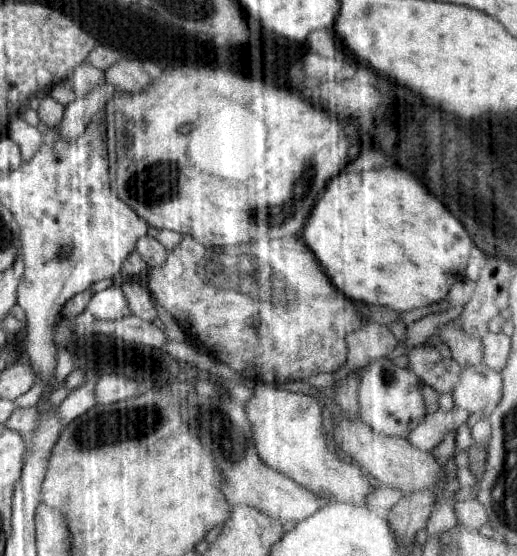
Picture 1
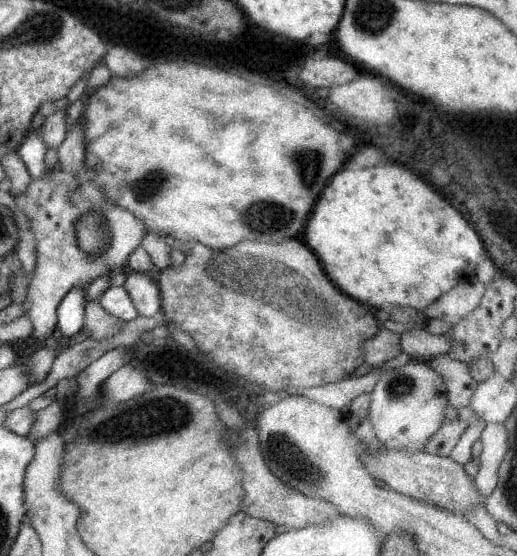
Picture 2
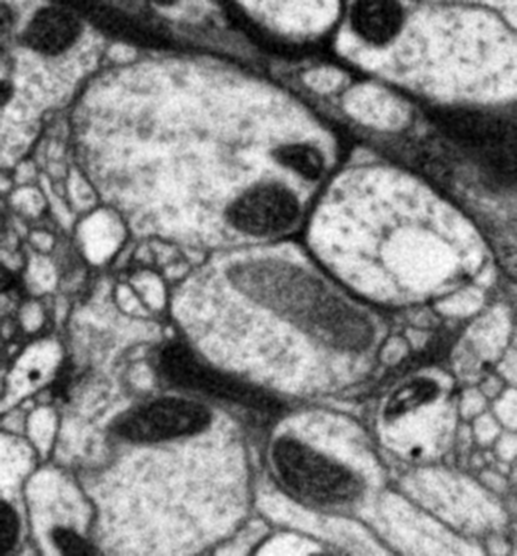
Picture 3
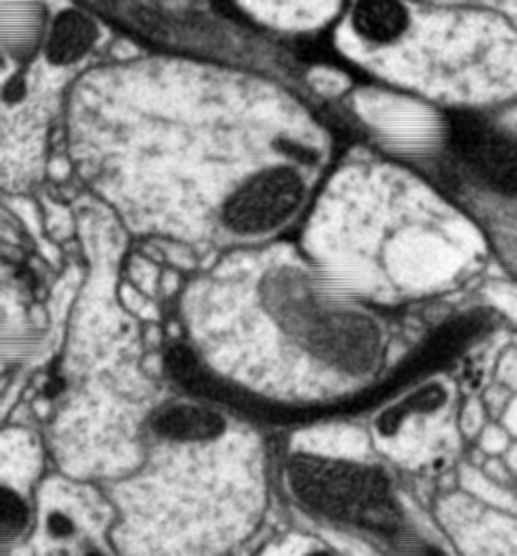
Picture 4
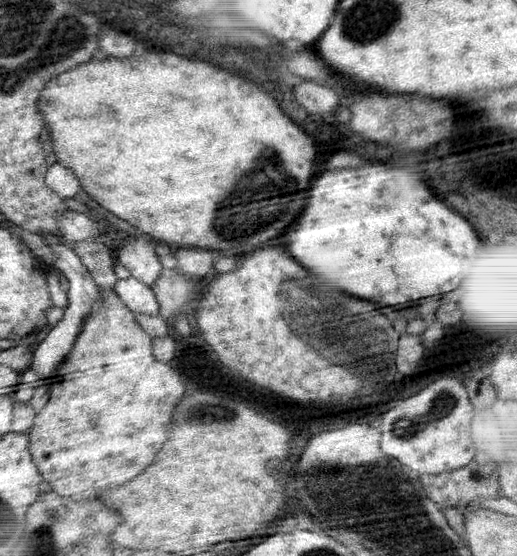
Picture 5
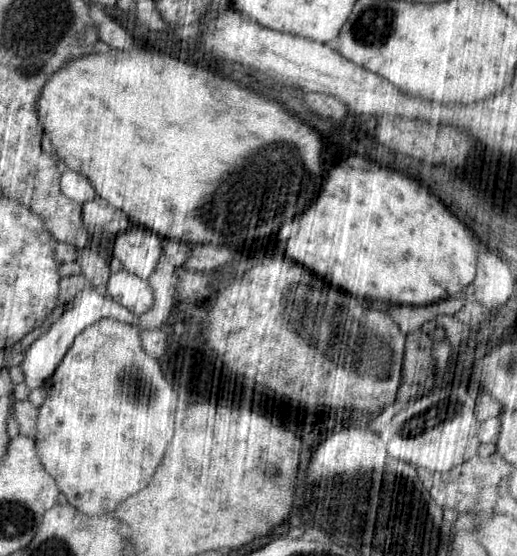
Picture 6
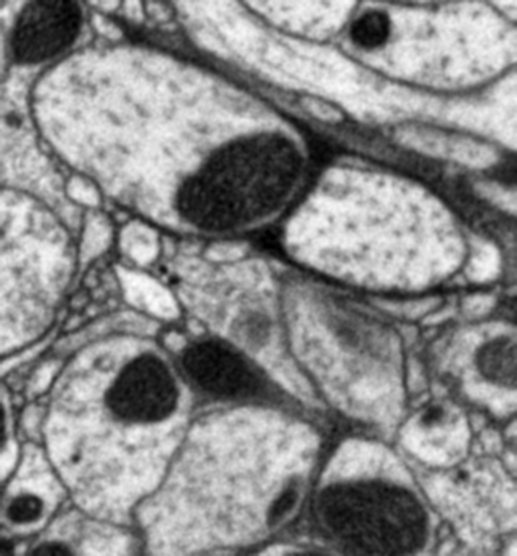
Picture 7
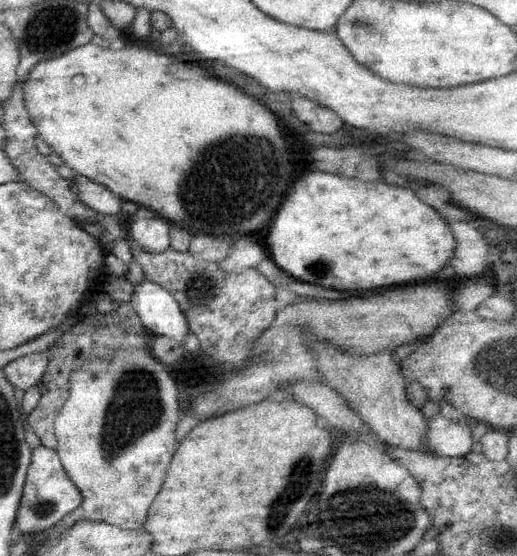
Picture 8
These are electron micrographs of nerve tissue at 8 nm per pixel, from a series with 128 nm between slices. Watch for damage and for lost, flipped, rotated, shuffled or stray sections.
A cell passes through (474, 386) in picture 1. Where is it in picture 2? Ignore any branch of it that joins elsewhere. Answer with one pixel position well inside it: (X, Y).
(494, 401)

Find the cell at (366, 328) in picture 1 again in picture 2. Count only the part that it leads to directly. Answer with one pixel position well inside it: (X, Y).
(385, 345)

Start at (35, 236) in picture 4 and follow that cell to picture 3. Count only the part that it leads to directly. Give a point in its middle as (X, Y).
(28, 201)

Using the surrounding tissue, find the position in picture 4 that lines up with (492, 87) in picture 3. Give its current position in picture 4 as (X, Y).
(496, 91)

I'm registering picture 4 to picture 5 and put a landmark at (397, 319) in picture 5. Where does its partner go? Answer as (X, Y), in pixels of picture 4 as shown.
(394, 319)

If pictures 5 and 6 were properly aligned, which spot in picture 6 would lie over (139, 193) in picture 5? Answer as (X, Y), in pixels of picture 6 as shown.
(140, 191)

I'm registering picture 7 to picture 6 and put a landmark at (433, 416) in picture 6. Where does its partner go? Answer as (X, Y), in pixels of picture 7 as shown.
(428, 416)

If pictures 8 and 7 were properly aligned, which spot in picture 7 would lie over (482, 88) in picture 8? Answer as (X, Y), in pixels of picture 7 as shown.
(488, 84)

